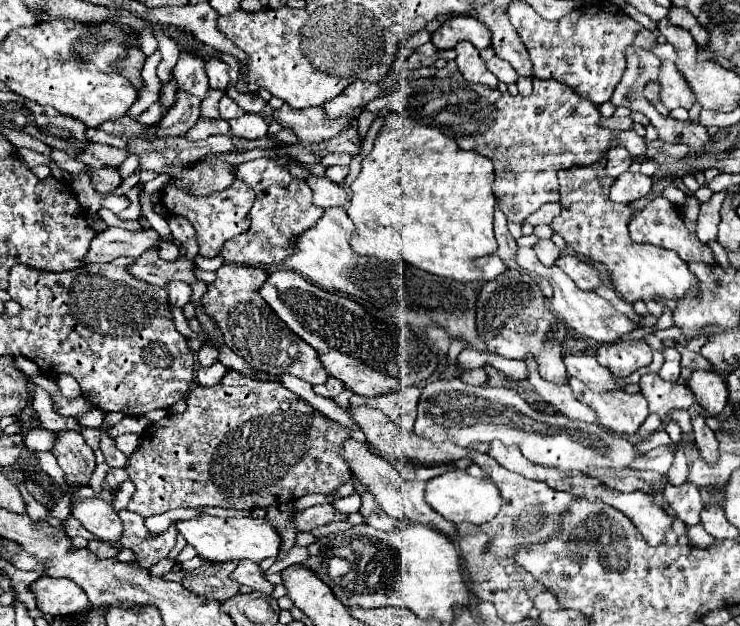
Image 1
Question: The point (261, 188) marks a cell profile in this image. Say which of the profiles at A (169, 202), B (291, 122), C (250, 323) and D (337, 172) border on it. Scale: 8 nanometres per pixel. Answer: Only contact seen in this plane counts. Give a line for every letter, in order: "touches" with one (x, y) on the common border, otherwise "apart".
A: touches (248, 213)
B: apart
C: touches (245, 264)
D: apart

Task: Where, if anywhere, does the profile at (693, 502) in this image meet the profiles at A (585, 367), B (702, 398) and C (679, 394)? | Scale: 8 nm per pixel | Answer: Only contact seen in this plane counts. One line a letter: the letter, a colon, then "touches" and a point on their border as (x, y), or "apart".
A: apart
B: apart
C: apart

